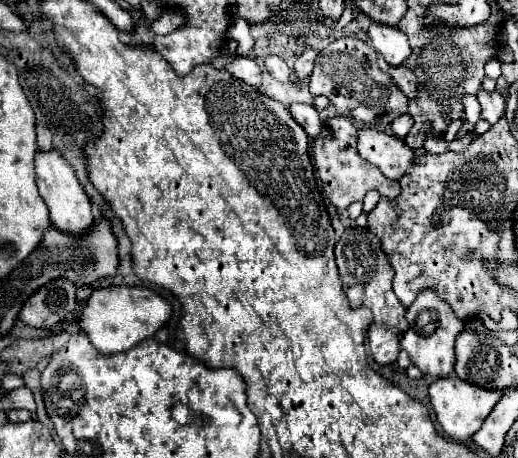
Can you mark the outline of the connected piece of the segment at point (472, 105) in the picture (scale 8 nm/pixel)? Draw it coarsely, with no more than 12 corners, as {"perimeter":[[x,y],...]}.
{"perimeter":[[463,94],[461,104],[471,124],[479,120],[479,102],[473,94]]}

